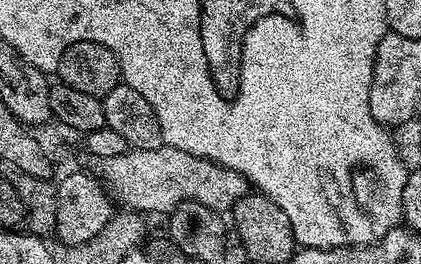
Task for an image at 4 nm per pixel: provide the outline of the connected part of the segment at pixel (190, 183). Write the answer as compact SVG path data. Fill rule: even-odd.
M163 144L159 149L132 149L122 155L106 158L98 170L109 194L125 210L141 215L167 215L183 201L197 201L217 211L231 211L250 192L248 182L238 171L215 165L204 157L190 155ZM120 200L120 201L119 201Z

